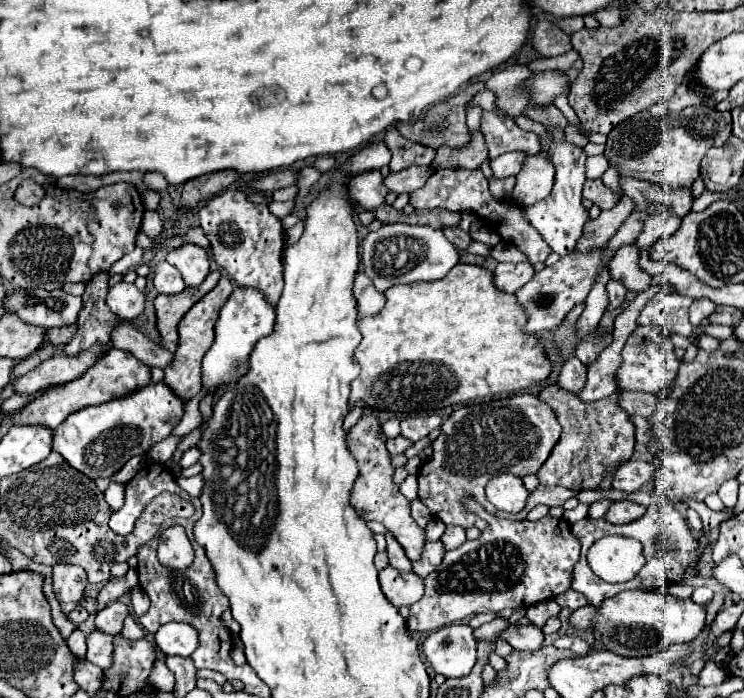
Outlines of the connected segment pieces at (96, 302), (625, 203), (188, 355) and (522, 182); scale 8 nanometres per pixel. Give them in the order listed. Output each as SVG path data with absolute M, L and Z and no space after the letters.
M100 272L86 284L82 294L84 306L76 322L78 330L68 342L64 354L78 354L94 344L108 344L110 330L118 322L118 316L114 316L106 306L108 278L108 272Z
M622 196L616 206L612 206L610 210L602 210L598 218L588 220L586 230L582 238L578 240L576 250L590 250L594 246L606 244L618 232L620 224L632 214L634 208L636 208L634 200L628 196Z
M220 278L220 282L200 302L196 302L190 308L190 312L182 318L182 322L178 324L180 344L178 344L176 354L174 354L174 362L170 362L164 368L164 372L166 372L164 380L184 400L194 398L202 390L202 358L210 350L210 346L214 344L214 324L220 316L220 310L224 306L226 298L232 294L232 290L234 290L234 284L228 278Z
M528 156L516 176L512 198L518 204L532 206L544 200L554 186L554 166L544 156Z

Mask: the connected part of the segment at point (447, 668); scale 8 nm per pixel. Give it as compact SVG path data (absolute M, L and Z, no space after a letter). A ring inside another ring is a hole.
M450 624L424 642L426 660L436 674L446 678L462 678L476 664L476 638L468 624Z

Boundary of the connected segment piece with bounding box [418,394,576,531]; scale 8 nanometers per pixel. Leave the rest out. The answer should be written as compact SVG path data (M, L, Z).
M516 394L516 398L512 396L482 404L460 406L440 426L440 436L432 442L434 454L430 462L420 468L418 474L418 496L430 508L432 516L442 520L446 526L454 524L464 529L477 527L481 531L487 527L487 523L476 514L462 510L458 498L462 498L464 494L474 496L486 508L486 512L508 520L524 520L526 514L538 504L562 506L568 498L576 496L576 492L536 490L536 496L530 496L526 508L518 514L498 512L484 496L484 486L492 476L504 472L510 472L514 476L536 474L542 462L546 462L546 458L550 456L556 442L560 440L560 434L562 428L556 420L554 410L532 394Z

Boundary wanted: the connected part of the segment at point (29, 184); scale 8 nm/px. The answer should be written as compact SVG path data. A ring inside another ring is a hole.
M24 180L18 190L14 192L14 200L24 206L34 206L44 198L44 188L38 186L34 180Z

